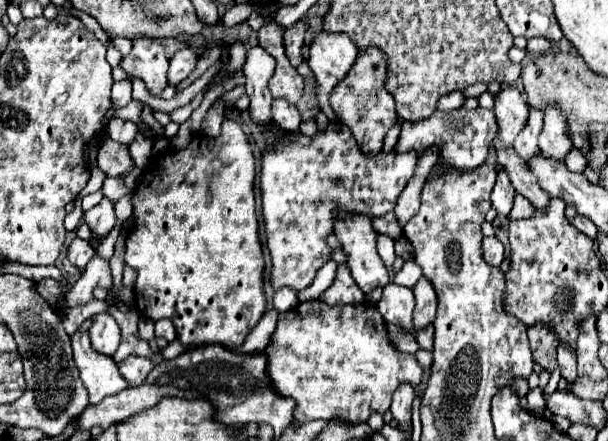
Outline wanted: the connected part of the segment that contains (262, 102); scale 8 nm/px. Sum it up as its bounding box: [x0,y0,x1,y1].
[242,45,274,123]

